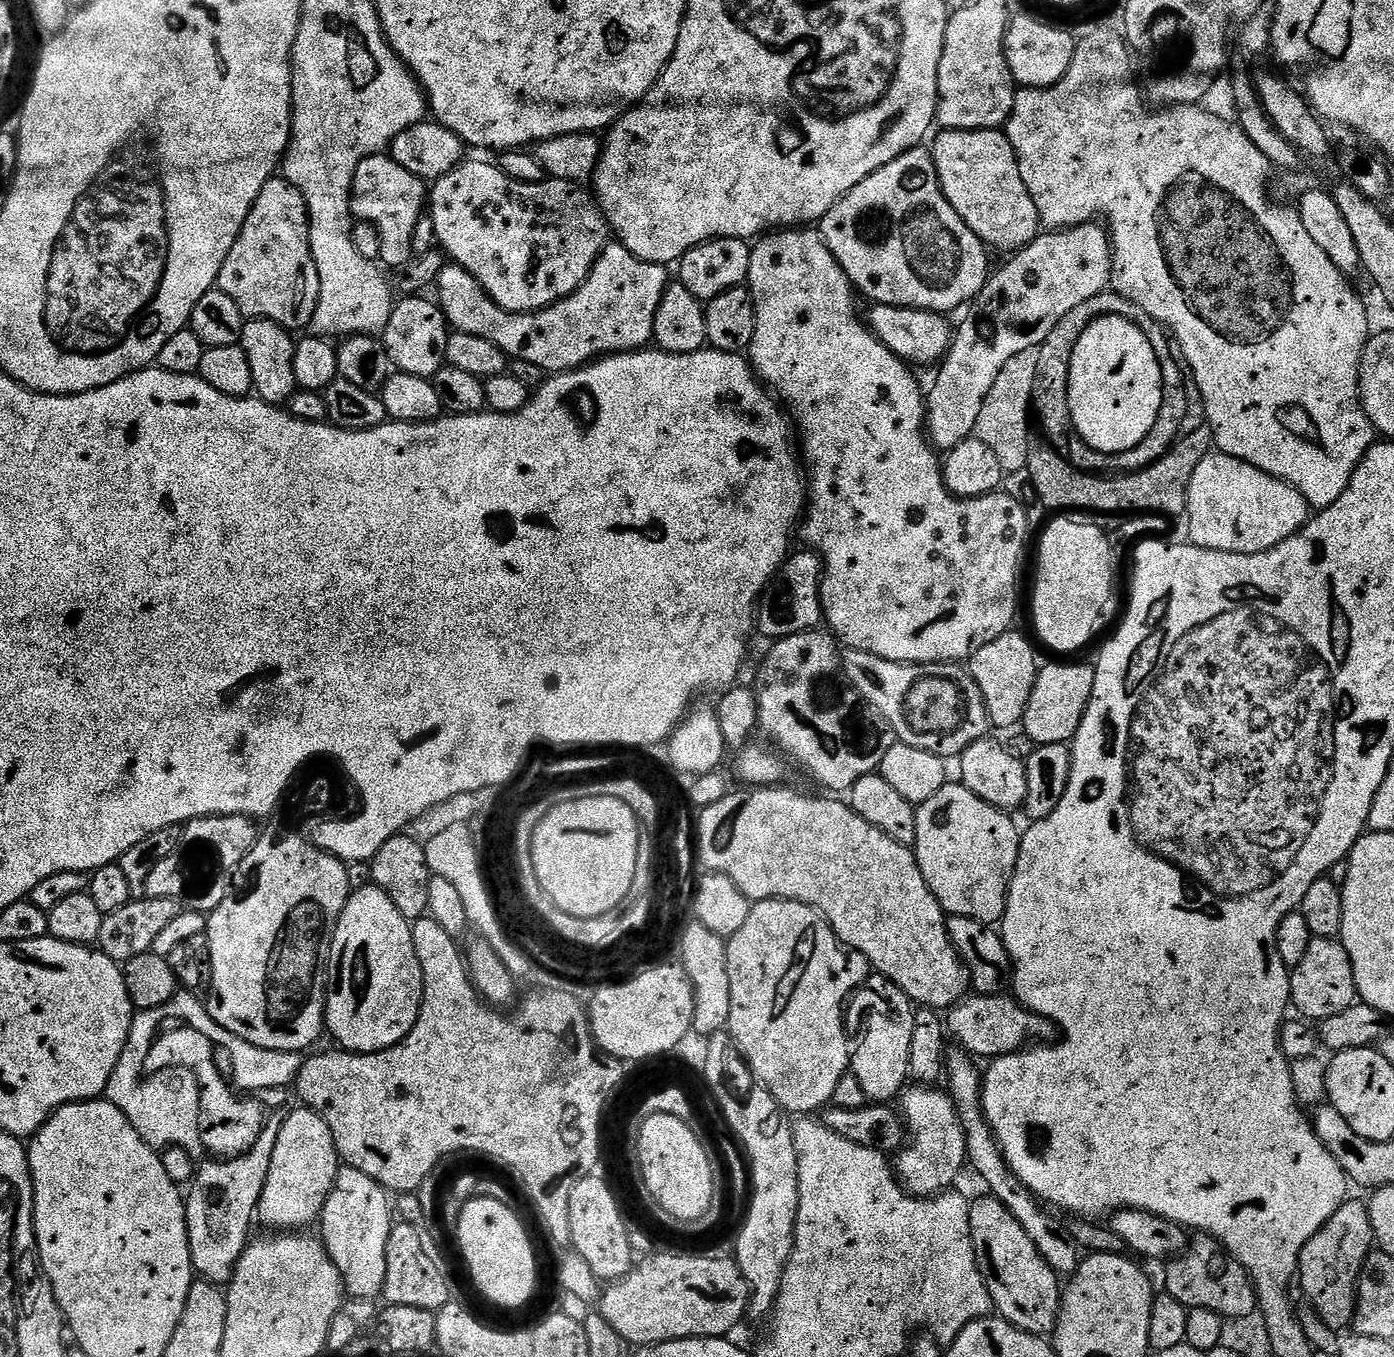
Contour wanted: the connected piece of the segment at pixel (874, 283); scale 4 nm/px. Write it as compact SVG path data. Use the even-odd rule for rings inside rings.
M924 146L911 148L906 154L894 158L894 162L882 166L882 170L878 170L874 174L867 176L862 182L858 182L858 186L854 186L854 190L846 193L825 214L823 220L819 221L818 231L824 237L826 246L832 251L834 258L842 266L844 273L850 278L853 289L861 297L869 296L869 301L877 304L889 304L895 308L921 308L924 312L952 314L955 308L962 307L961 309L963 309L965 306L971 305L979 292L984 289L984 284L988 281L990 275L990 267L988 268L989 249L974 234L974 230L970 230L970 226L966 226L966 222L962 222L958 210L954 210L954 206L950 206L950 202L940 185L938 170L936 169L936 163L934 162L931 151Z

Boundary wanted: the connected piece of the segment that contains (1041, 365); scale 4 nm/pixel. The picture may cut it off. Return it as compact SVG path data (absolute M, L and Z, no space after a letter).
M1105 290L1092 298L1086 299L1079 306L1074 306L1057 326L1051 330L1044 343L1036 350L1034 358L1035 378L1032 391L1032 404L1035 419L1040 422L1040 429L1045 439L1054 446L1063 445L1071 431L1072 415L1069 410L1069 372L1070 360L1073 358L1074 347L1082 336L1082 331L1090 322L1112 311L1112 290Z

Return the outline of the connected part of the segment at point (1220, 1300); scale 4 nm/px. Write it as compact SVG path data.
M1204 1234L1193 1239L1185 1248L1182 1256L1167 1261L1164 1272L1164 1284L1167 1295L1182 1302L1185 1308L1205 1308L1214 1310L1227 1319L1242 1318L1257 1311L1256 1287L1248 1277L1248 1271L1228 1255L1226 1249Z

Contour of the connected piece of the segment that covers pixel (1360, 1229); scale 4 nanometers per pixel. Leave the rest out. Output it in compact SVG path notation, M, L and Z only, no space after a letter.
M1355 1198L1345 1202L1334 1218L1330 1218L1330 1222L1326 1222L1310 1242L1306 1242L1300 1255L1298 1284L1304 1287L1304 1296L1312 1303L1311 1311L1326 1326L1344 1330L1351 1325L1352 1315L1356 1312L1356 1284L1373 1248L1368 1205L1364 1202L1359 1204Z

